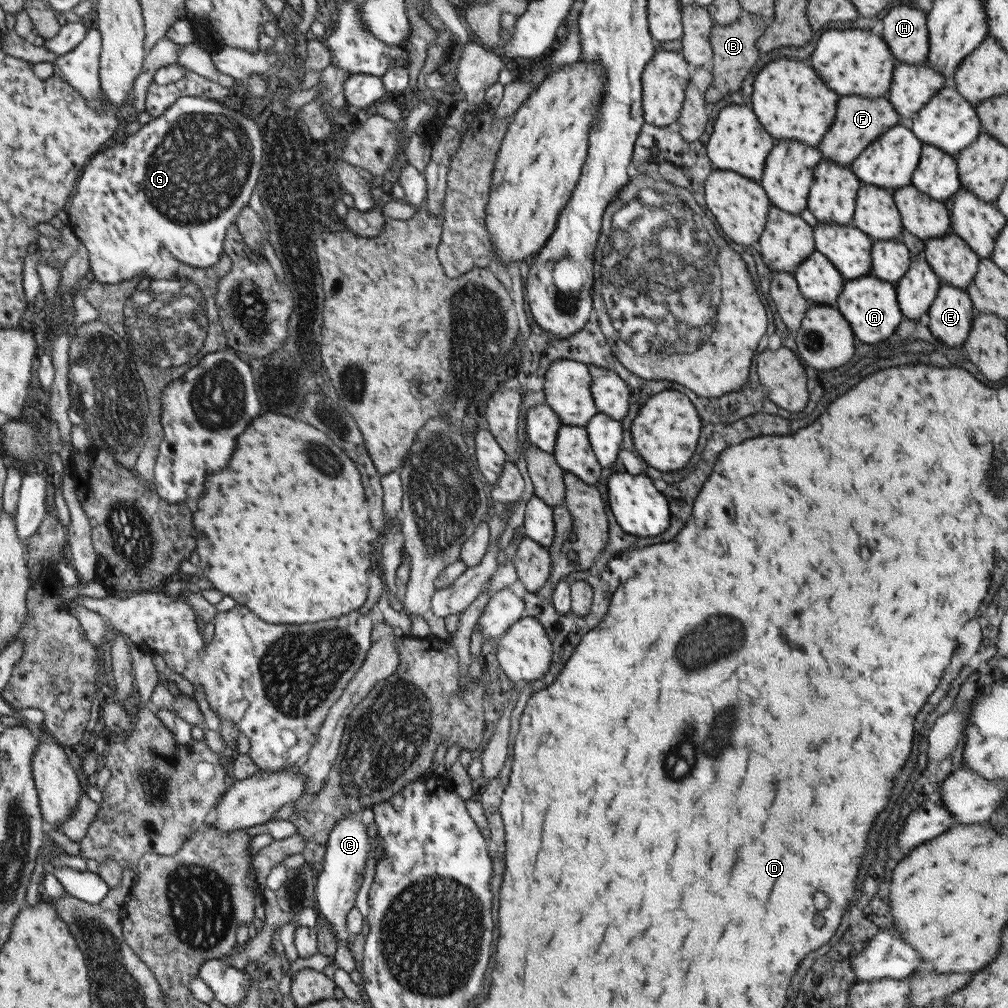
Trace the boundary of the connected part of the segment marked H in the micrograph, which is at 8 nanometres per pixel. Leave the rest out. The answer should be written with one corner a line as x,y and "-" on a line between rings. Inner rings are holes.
898,5
892,7
882,19
884,29
880,35
886,40
898,62
906,62
906,64
922,64
922,62
927,62
927,56
930,53
927,18
927,13
922,12
922,10

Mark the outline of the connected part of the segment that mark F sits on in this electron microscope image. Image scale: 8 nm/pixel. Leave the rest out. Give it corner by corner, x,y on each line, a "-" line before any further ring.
888,95
882,96
882,98
866,98
866,96
839,97
836,118
817,148
822,152
824,161
830,160
838,166
849,167
854,158
858,158
858,155
867,146
870,146
871,142
880,137
881,133
902,123
902,118
894,110
892,102
888,100

